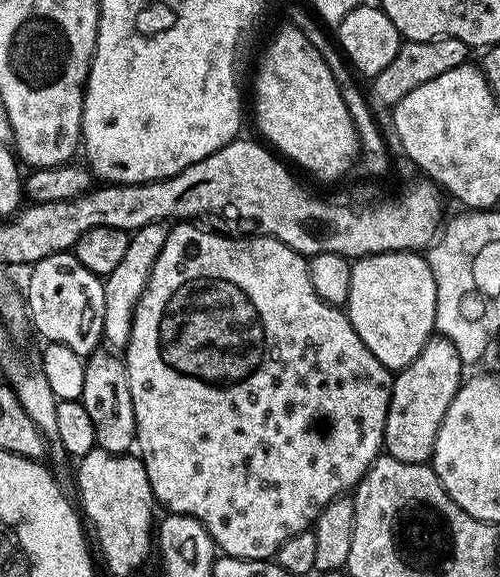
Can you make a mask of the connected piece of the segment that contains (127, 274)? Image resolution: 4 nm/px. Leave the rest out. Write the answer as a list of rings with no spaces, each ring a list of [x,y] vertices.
[[[152,222],[134,231],[129,237],[127,252],[123,255],[123,260],[119,260],[119,268],[115,268],[115,272],[104,275],[103,342],[110,351],[124,351],[129,342],[133,313],[147,288],[151,268],[155,268],[155,260],[159,260],[159,252],[163,250],[170,229],[169,222]]]

